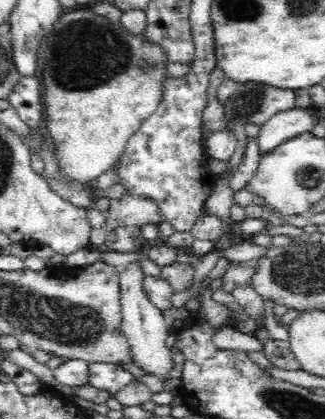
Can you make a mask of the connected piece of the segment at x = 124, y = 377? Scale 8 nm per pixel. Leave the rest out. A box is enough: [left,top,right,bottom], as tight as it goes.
[88,363,135,397]

